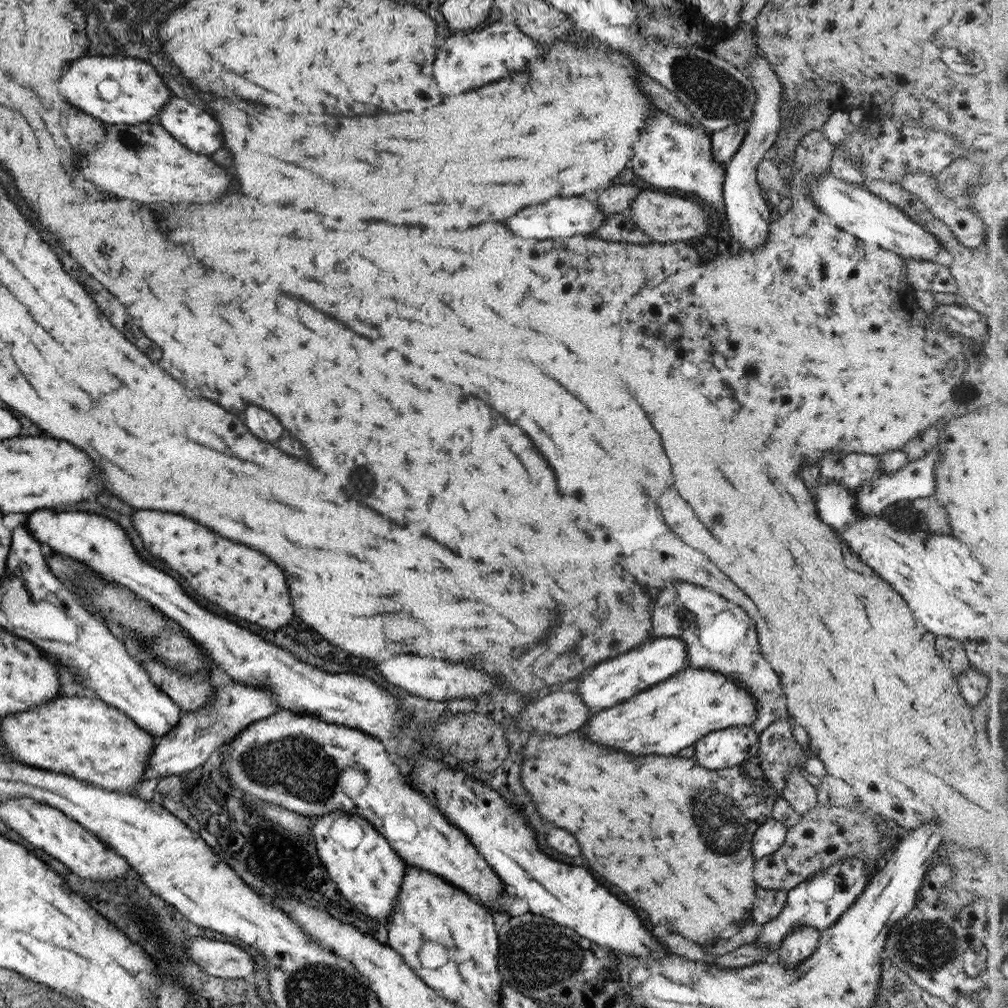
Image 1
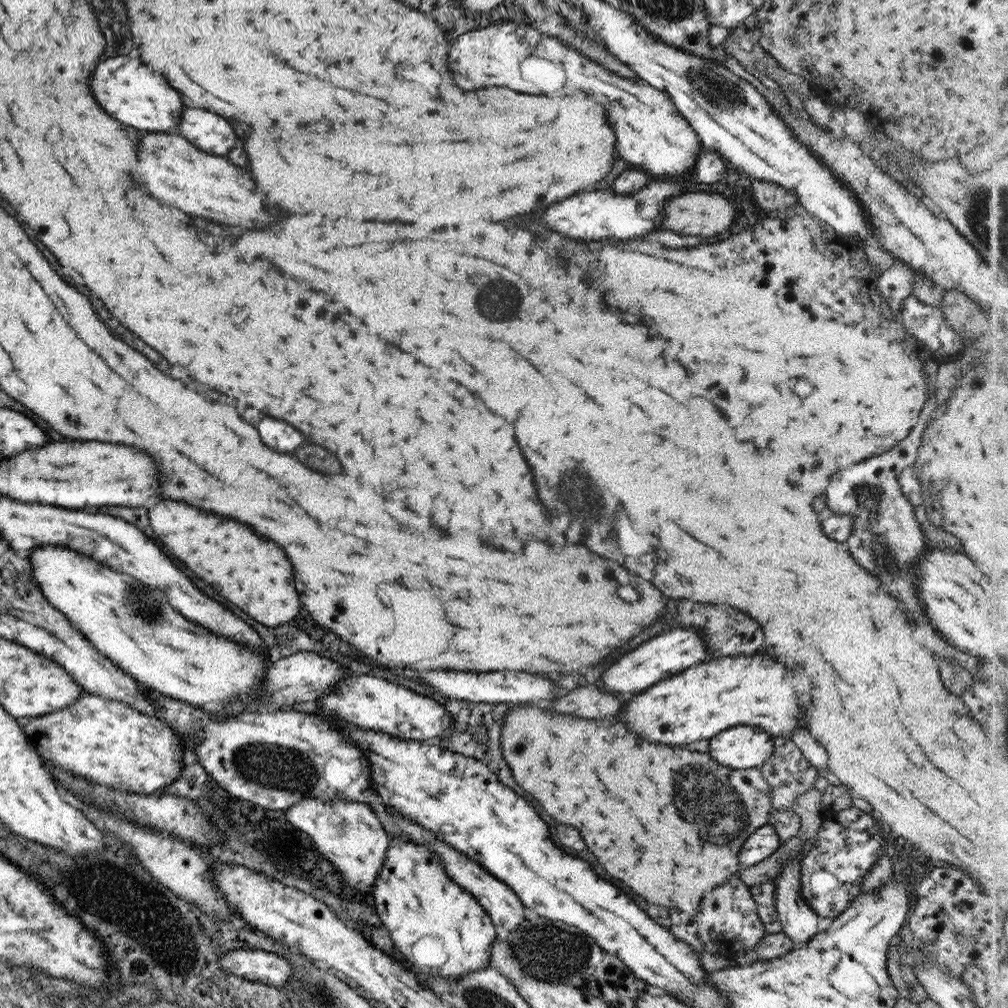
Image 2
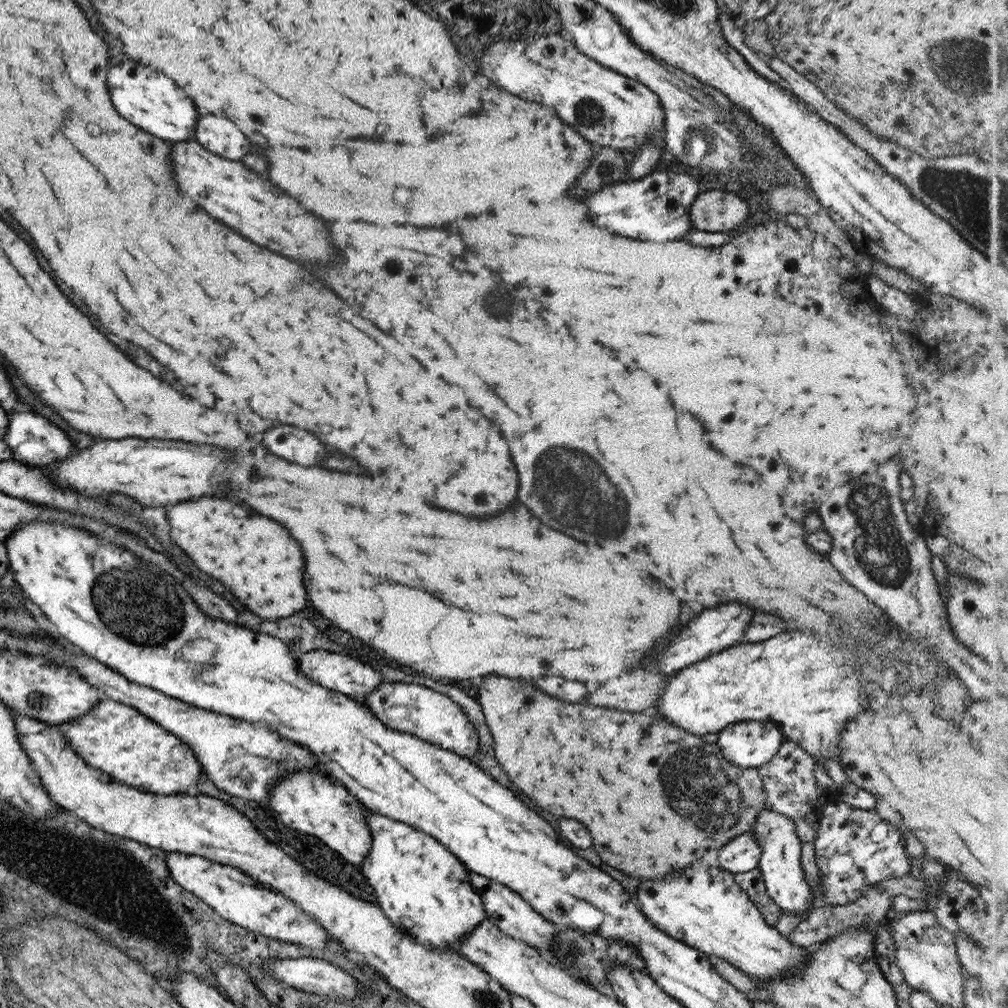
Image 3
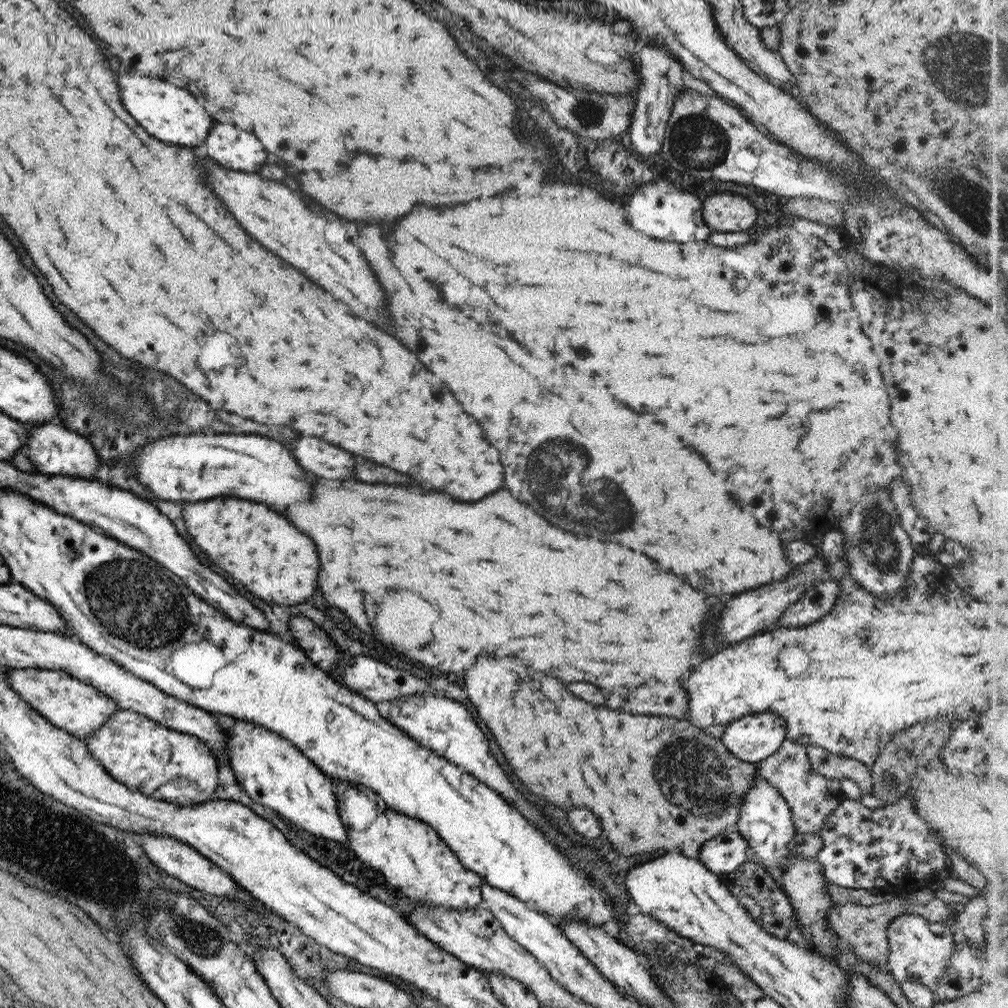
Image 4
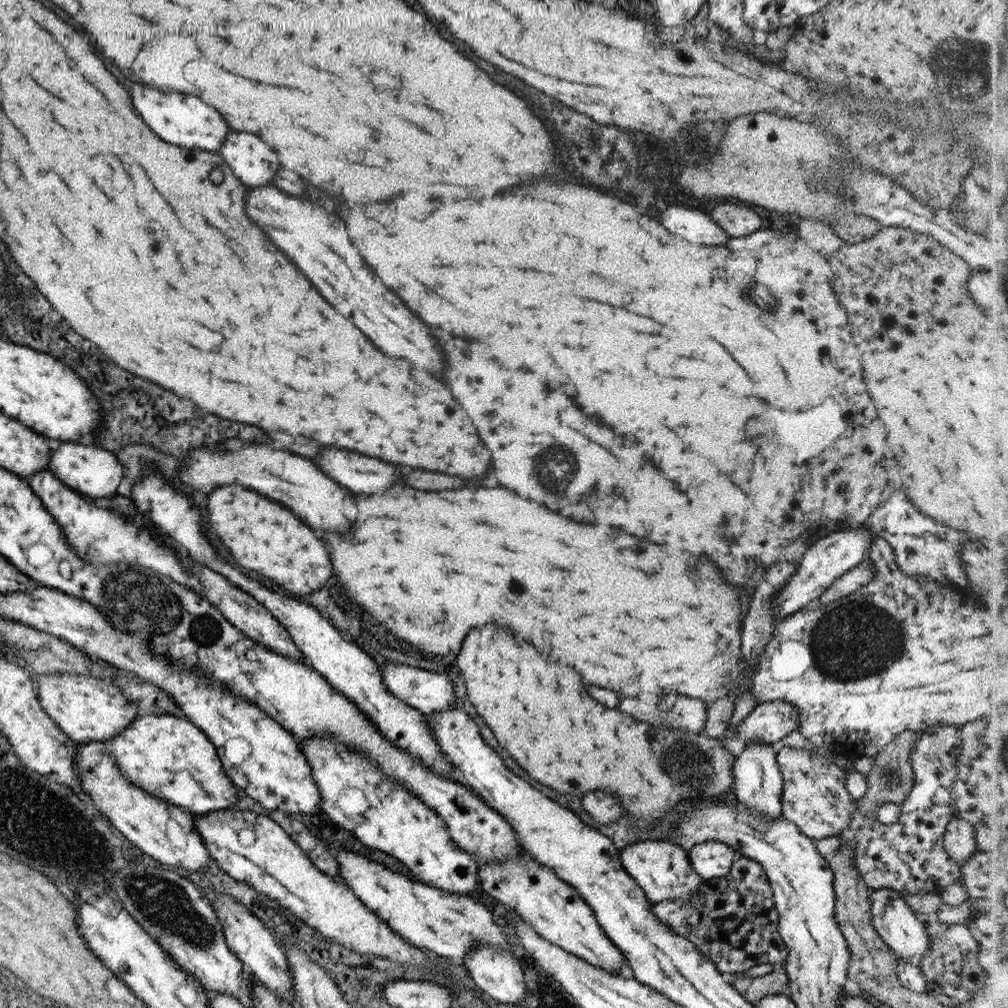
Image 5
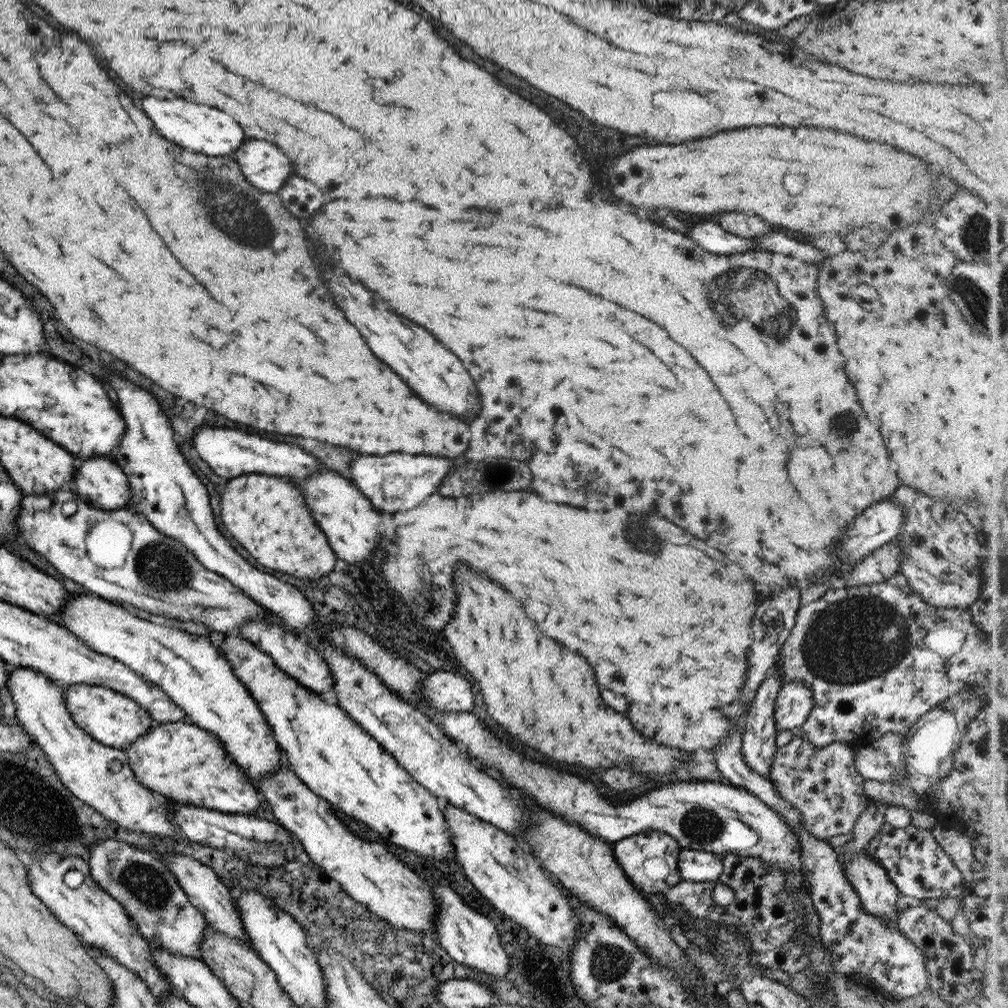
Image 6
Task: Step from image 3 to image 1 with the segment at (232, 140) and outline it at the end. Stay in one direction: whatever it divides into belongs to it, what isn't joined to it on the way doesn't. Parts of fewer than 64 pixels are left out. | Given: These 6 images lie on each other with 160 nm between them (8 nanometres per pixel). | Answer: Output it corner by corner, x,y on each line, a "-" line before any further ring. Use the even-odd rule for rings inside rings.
169,98
169,102
159,111
159,124
185,148
197,154
213,154
223,144
219,130
217,140
217,122
207,112
195,108
187,100

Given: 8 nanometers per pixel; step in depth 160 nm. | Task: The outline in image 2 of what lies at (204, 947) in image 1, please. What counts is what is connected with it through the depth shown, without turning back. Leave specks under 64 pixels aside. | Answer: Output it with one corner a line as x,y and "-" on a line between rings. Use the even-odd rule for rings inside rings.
233,950
220,956
221,970
256,984
282,987
293,976
289,962
278,954
262,950

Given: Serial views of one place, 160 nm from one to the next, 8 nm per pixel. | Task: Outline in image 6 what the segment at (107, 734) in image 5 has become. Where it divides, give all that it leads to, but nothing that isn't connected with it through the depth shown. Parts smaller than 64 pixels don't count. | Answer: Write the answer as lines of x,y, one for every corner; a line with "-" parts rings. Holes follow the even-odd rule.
69,685
63,688
63,706
73,724
95,742
113,749
127,749
138,736
143,736
155,722
141,706
112,689
95,685

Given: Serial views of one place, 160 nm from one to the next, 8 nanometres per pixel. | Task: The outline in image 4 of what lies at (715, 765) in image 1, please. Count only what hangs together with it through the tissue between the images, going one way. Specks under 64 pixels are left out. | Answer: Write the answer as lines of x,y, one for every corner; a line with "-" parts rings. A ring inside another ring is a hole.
749,714
725,725
721,743
731,756
746,763
759,763
786,740
785,722
771,714

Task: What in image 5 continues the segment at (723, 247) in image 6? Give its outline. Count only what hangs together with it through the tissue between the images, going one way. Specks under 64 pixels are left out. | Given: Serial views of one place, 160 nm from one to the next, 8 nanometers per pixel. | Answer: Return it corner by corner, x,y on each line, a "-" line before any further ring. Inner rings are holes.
679,204
667,206
659,216
659,226
689,243
705,246
724,246
730,237
717,228
711,218
699,210
683,208

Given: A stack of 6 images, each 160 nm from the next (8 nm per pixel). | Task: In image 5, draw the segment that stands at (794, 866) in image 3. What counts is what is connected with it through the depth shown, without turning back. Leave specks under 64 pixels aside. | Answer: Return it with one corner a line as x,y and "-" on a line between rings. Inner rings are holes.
747,741
735,757
731,768
734,779
732,788
737,802
747,807
750,813
759,815
764,821
774,821
777,817
781,817
780,794
783,781
777,762
775,762
775,756
771,743

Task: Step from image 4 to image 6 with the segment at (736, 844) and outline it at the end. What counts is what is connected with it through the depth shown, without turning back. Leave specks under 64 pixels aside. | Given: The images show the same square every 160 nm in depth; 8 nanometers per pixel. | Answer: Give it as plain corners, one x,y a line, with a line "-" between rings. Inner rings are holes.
680,849
676,867
681,881
705,882
719,876
722,864
720,854

